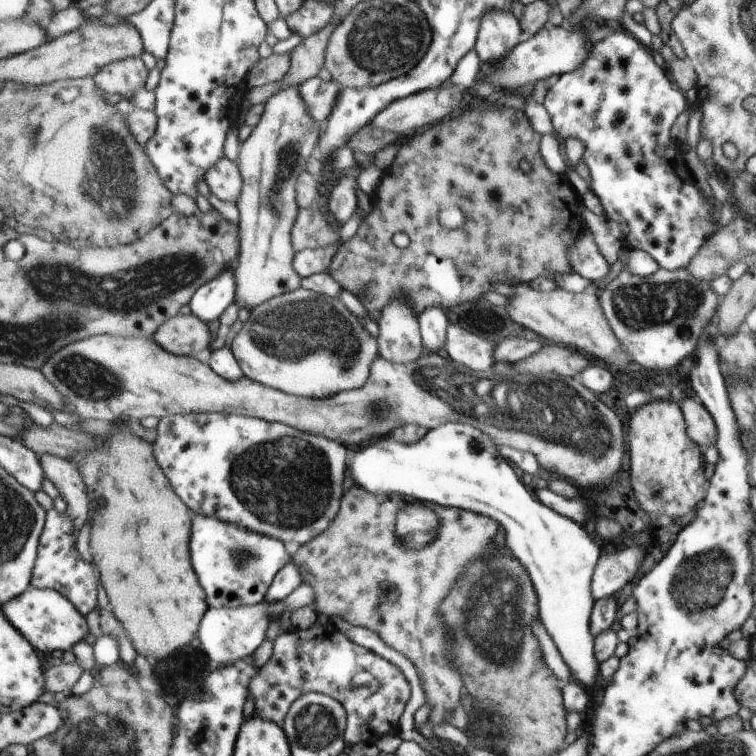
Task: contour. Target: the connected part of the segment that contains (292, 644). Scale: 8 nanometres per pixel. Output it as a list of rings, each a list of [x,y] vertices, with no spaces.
[[[317,614],[309,628],[289,628],[272,641],[272,653],[267,662],[256,670],[249,682],[249,692],[253,697],[254,713],[259,718],[270,720],[280,725],[285,718],[289,705],[302,694],[321,693],[340,702],[346,710],[347,743],[371,743],[383,734],[397,735],[397,720],[403,712],[405,702],[409,700],[409,685],[405,675],[394,665],[378,654],[351,642],[334,627],[326,616]]]

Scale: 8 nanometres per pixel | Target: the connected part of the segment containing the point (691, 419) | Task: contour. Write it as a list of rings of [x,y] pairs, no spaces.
[[[679,396],[679,408],[685,416],[688,437],[699,446],[707,448],[714,444],[716,428],[710,414],[703,408],[703,405],[696,398]]]

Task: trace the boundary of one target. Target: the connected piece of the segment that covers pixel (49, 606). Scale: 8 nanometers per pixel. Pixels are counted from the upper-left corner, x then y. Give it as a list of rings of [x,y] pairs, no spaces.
[[[31,586],[21,597],[2,605],[7,618],[43,652],[73,650],[90,633],[88,618],[75,606],[71,599],[55,589],[38,589]]]

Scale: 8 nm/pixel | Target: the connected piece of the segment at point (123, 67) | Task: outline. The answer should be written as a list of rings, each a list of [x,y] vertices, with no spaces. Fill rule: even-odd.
[[[139,57],[115,60],[94,76],[98,88],[107,94],[121,94],[125,99],[143,88],[148,70]]]

